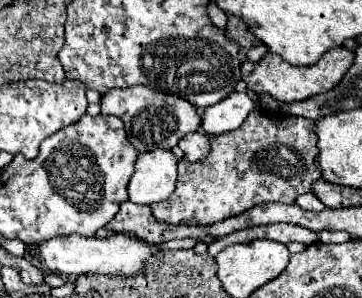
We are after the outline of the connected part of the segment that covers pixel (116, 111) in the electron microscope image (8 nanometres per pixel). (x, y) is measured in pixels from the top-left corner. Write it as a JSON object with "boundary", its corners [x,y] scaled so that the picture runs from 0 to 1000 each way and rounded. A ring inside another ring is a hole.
{"boundary":[[[409,289],[298,302],[276,336],[276,362],[282,383],[326,389],[343,409],[348,456],[381,510],[409,510],[425,497],[481,497],[508,450],[536,443],[552,423],[552,383],[525,342],[481,315],[431,309]]]}

